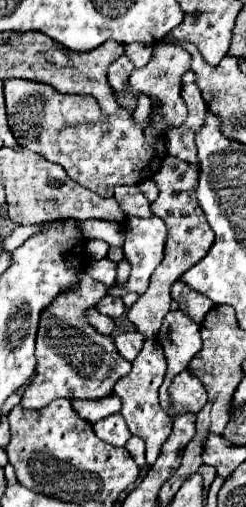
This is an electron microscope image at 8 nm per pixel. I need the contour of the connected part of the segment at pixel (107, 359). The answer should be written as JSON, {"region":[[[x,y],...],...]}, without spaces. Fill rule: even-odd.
{"region":[[[85,267],[77,273],[77,285],[59,293],[41,311],[37,331],[37,375],[21,397],[21,405],[27,409],[41,409],[59,397],[101,399],[111,395],[113,385],[131,371],[131,363],[119,355],[113,339],[97,333],[85,319],[85,309],[95,307],[107,293],[107,287],[95,281]]]}

